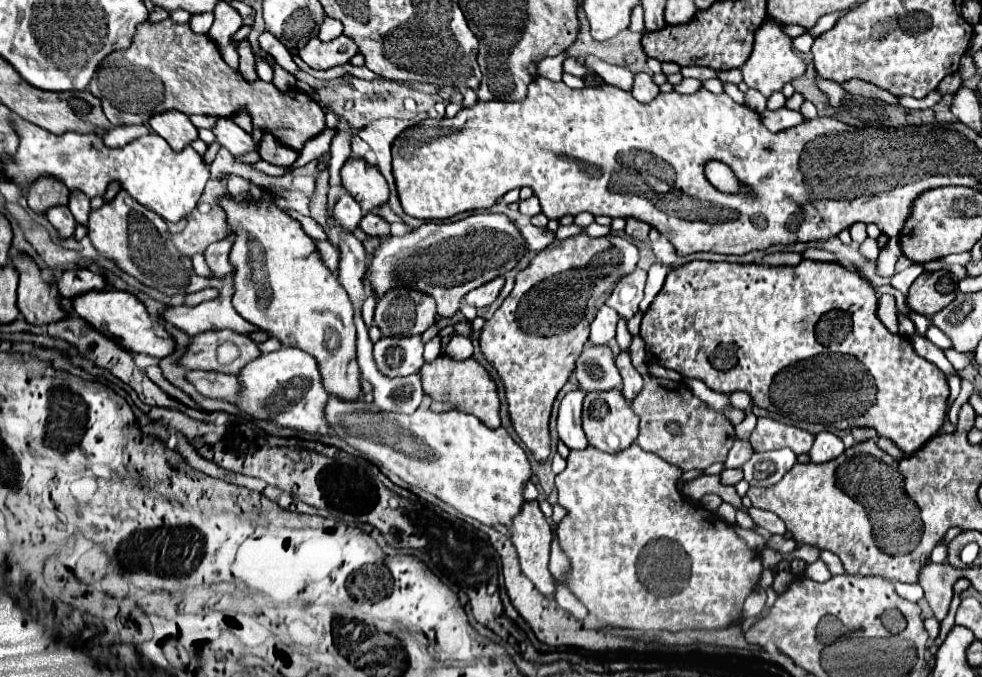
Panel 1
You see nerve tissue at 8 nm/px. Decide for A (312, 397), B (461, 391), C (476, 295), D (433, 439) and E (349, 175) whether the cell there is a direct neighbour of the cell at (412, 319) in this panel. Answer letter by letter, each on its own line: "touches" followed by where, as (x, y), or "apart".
A: apart
B: apart
C: apart
D: apart
E: apart

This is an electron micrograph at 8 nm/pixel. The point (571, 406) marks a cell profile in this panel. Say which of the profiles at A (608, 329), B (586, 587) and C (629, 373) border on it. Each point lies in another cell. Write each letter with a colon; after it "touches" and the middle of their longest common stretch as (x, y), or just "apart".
A: apart
B: touches (579, 449)
C: apart

